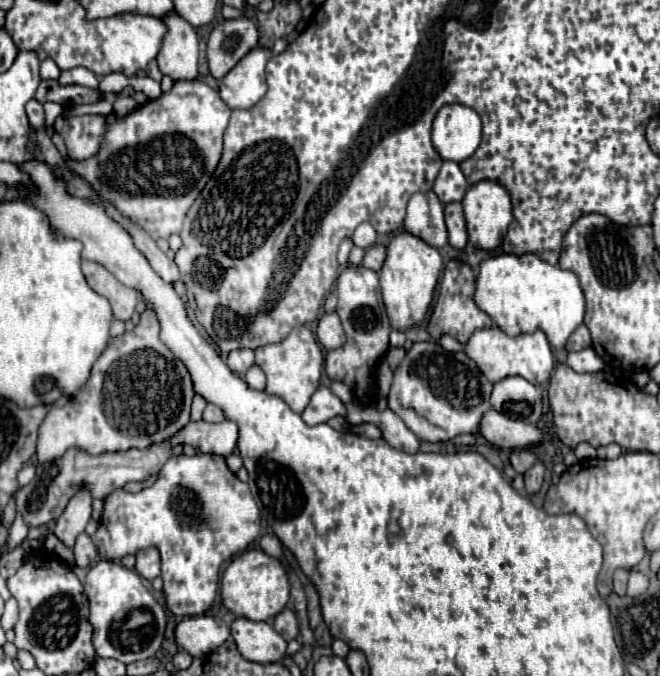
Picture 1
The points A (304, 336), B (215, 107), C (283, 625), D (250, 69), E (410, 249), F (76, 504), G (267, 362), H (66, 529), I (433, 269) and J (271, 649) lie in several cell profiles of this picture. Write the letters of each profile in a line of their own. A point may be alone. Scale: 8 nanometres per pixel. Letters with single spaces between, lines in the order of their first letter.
A G
B
C
D
E I
F H
J

